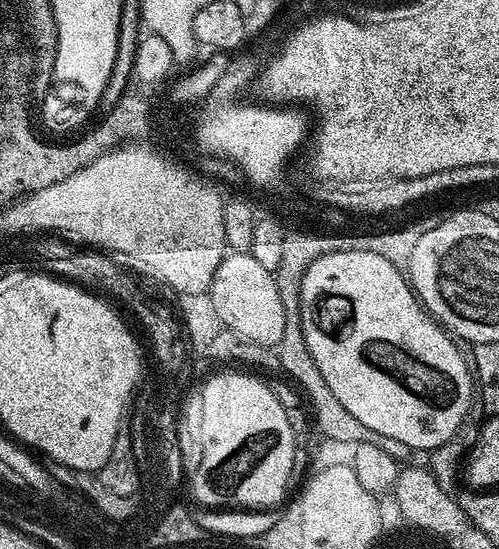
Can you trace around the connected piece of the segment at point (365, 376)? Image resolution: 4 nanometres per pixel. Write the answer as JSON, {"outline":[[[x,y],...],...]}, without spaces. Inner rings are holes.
{"outline":[[[342,250],[333,252],[329,256],[321,256],[321,260],[313,260],[301,280],[301,292],[299,293],[299,311],[301,312],[301,332],[307,345],[309,356],[313,356],[313,364],[325,376],[325,384],[329,384],[329,392],[341,400],[345,412],[349,416],[357,416],[365,428],[369,428],[379,438],[392,438],[401,444],[409,444],[417,452],[430,452],[436,450],[445,440],[449,440],[457,432],[457,428],[469,417],[467,410],[471,406],[471,394],[473,398],[473,374],[467,368],[461,353],[452,342],[452,335],[436,319],[427,313],[421,305],[416,293],[411,289],[404,271],[394,266],[385,256],[377,256],[377,252],[365,252],[364,250]]]}

